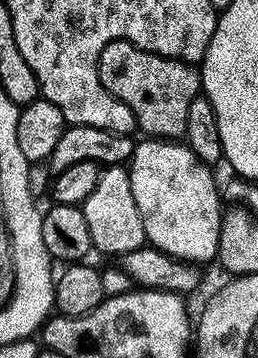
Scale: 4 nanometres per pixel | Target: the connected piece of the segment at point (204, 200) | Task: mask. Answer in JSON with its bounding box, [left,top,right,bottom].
[130,140,225,263]

